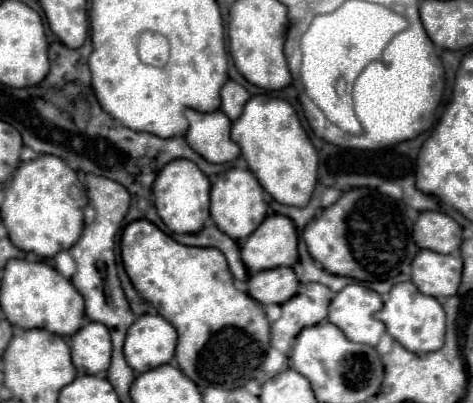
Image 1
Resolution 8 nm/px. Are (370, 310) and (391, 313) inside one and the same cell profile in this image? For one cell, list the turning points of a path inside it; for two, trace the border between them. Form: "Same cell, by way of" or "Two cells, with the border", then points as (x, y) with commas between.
Two cells, with the border (389, 292), (389, 299), (387, 299), (385, 307), (381, 309), (381, 321), (385, 323), (387, 333), (395, 341), (399, 341), (399, 343)

